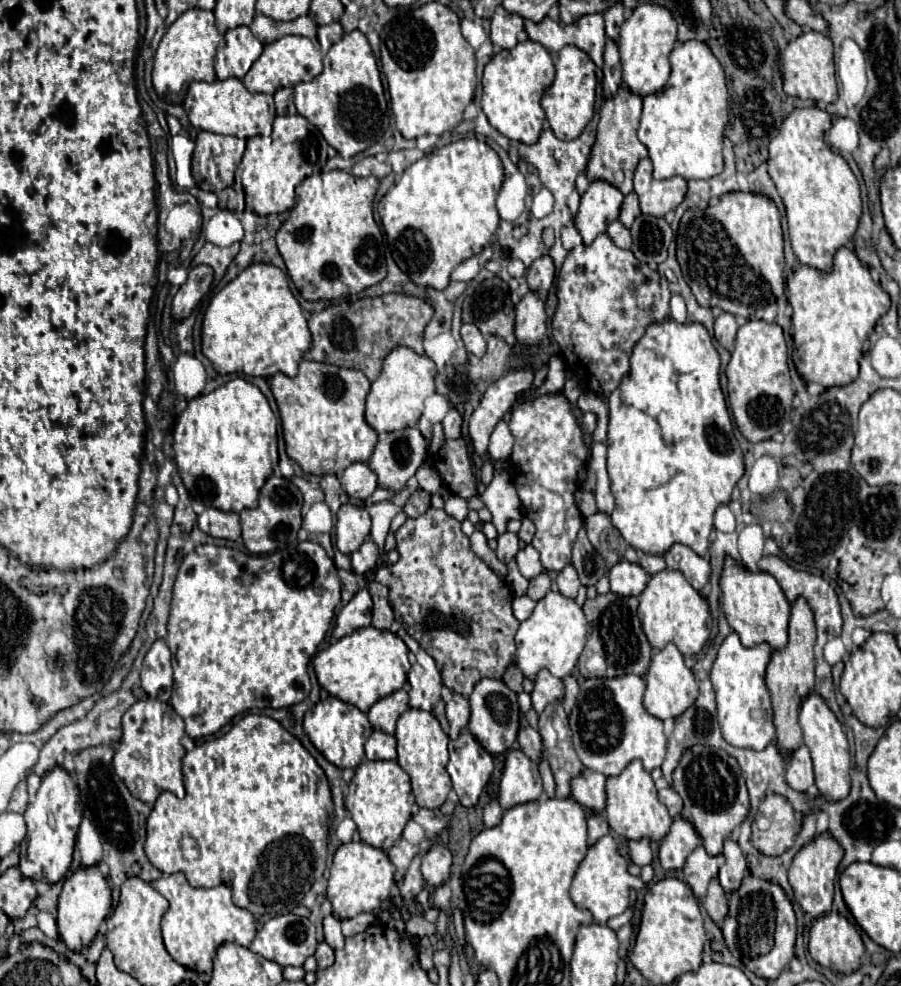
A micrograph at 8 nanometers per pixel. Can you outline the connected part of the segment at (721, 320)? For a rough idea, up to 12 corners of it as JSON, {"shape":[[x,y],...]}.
{"shape":[[729,312],[715,320],[715,338],[723,348],[733,350],[737,330]]}

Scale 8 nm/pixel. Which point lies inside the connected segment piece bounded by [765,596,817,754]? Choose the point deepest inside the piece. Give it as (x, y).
(790, 676)

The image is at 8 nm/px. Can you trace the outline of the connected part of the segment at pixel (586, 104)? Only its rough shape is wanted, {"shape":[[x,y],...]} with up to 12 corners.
{"shape":[[565,46],[541,106],[559,140],[593,116],[593,60]]}

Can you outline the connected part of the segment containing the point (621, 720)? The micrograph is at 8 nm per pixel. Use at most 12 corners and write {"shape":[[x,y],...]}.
{"shape":[[637,674],[585,678],[569,714],[585,768],[617,776],[665,758]]}

